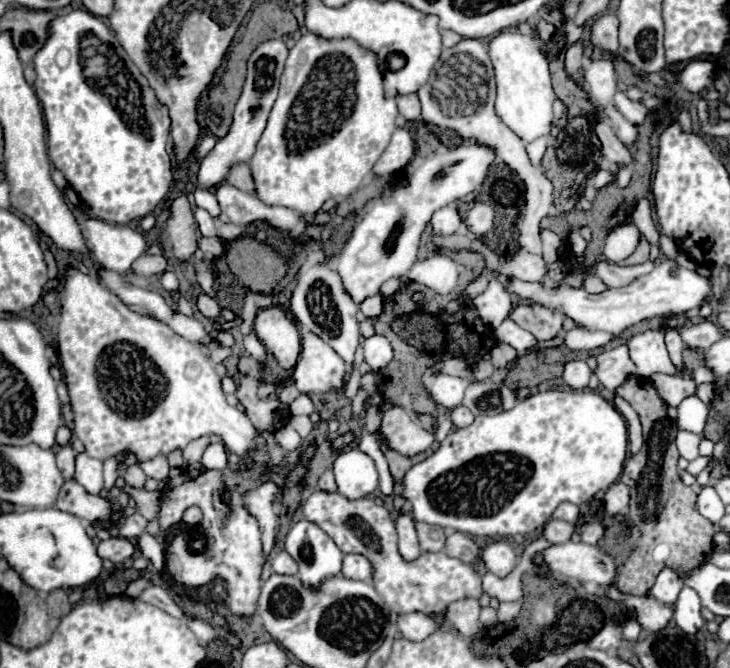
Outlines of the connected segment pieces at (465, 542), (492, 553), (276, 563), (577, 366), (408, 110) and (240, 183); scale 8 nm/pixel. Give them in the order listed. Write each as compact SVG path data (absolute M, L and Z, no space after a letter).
M455 532L455 534L447 536L445 552L447 552L447 556L451 556L451 558L457 558L457 560L463 560L465 564L475 566L475 562L479 560L481 548L475 544L475 540L473 540L471 536L461 534L461 532Z
M499 540L499 542L491 542L481 552L481 562L487 572L505 578L515 568L517 554L515 554L513 544L509 540Z
M287 552L275 554L271 564L273 564L273 572L275 574L287 574L287 576L297 574L297 564L295 564L295 560L291 560L291 556Z
M573 360L565 364L565 372L563 372L563 380L567 386L575 388L575 390L585 390L591 378L591 368L581 362L581 360Z
M417 94L397 96L397 108L409 122L415 122L419 118L419 114L421 114L421 106L419 106Z
M233 164L231 172L225 178L227 184L243 190L243 192L251 192L253 194L253 178L251 178L251 170L249 164Z

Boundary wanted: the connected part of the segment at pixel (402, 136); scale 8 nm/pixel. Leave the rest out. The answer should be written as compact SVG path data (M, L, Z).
M397 128L393 132L391 144L381 154L377 164L373 166L373 172L377 176L391 176L391 174L403 170L411 162L413 156L415 156L415 140L411 136L411 130L409 128Z

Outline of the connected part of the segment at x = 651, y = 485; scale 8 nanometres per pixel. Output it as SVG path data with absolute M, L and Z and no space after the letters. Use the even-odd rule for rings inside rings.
M631 376L627 378L619 388L617 394L625 398L633 410L639 414L641 426L643 426L643 448L625 460L625 468L621 474L621 482L629 486L631 490L631 502L629 512L625 514L625 526L637 528L639 536L635 542L635 548L631 550L629 558L625 560L617 588L625 594L645 596L651 590L651 584L655 584L655 576L669 566L673 572L677 572L681 578L685 578L693 568L707 562L709 554L713 552L713 524L705 520L695 510L695 490L691 486L685 486L677 474L675 462L679 460L679 452L675 448L675 436L677 426L667 416L667 404L661 400L659 392L651 382L641 382L645 378Z

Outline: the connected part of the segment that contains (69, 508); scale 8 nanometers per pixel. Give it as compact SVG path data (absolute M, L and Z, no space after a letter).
M67 480L61 486L55 508L69 512L81 520L89 520L89 522L105 520L111 516L109 500L105 500L101 496L93 496L93 500L91 500L91 496L85 492L85 488L75 480Z

